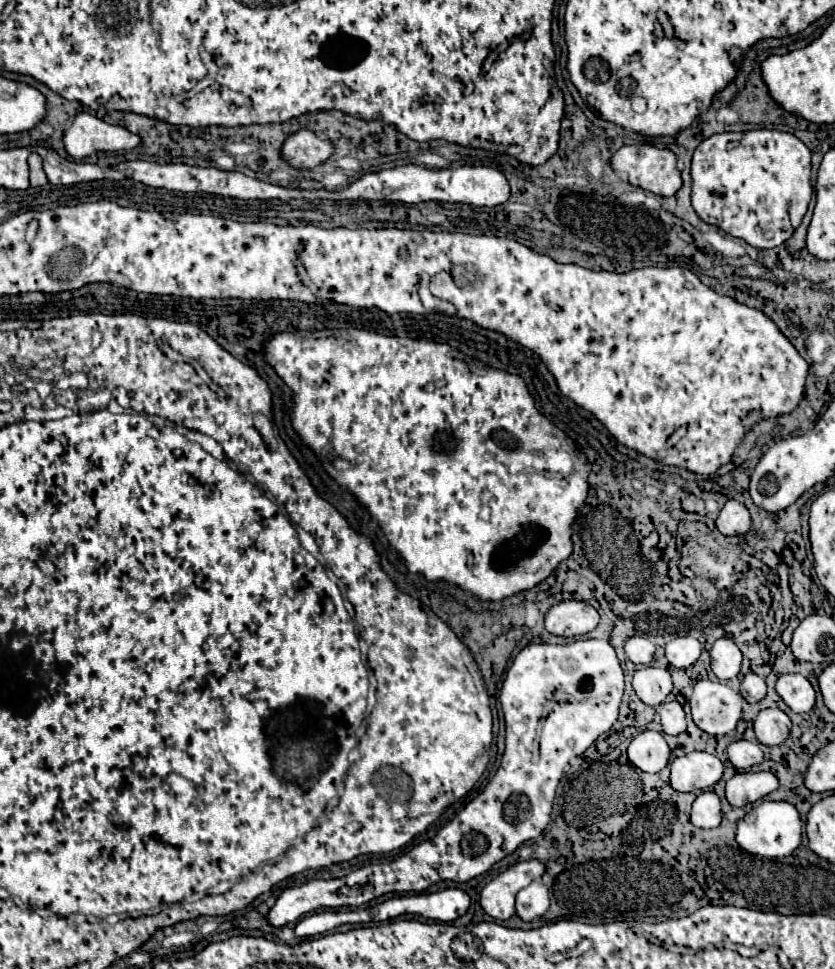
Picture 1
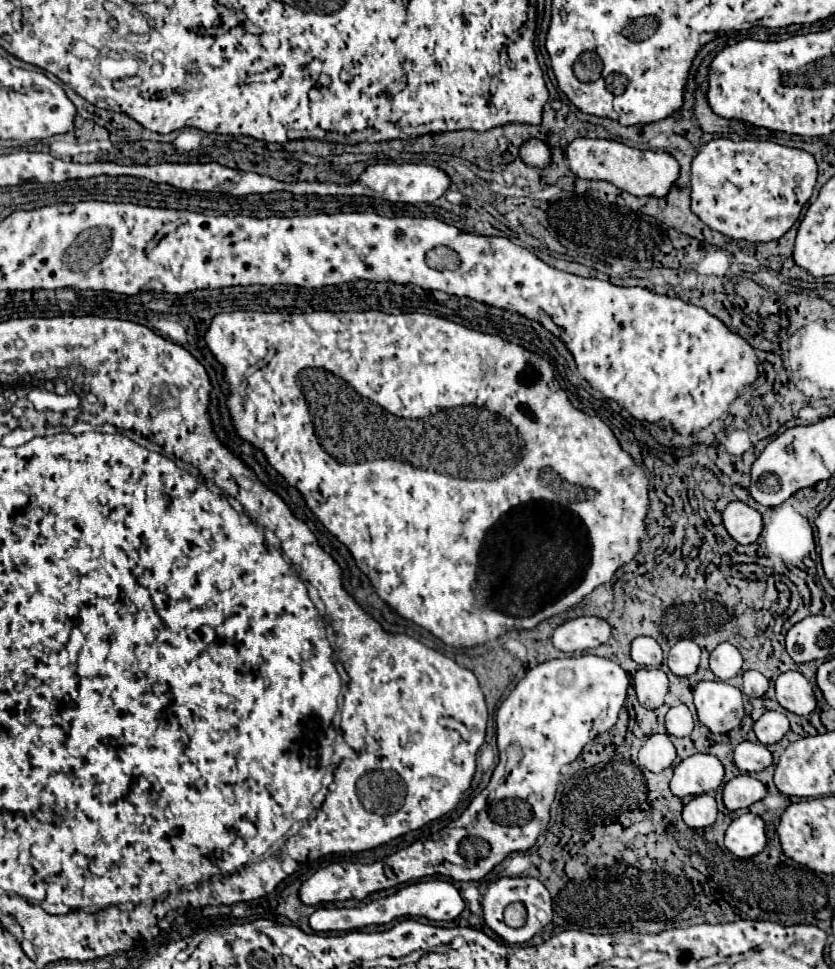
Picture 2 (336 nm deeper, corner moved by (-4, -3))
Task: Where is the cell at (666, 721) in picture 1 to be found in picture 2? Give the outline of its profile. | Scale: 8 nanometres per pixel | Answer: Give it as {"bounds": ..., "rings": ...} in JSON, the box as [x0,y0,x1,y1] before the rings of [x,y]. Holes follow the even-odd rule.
{"bounds":[665,705,693,737],"rings":[[[675,705],[667,711],[667,717],[665,717],[665,727],[667,727],[667,733],[669,735],[675,735],[675,737],[687,737],[691,735],[693,731],[693,715],[691,711],[687,709],[687,705]]]}

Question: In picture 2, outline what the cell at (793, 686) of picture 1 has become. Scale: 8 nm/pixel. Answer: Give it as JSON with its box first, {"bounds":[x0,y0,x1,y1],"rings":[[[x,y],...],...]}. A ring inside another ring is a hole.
{"bounds":[775,671,815,715],"rings":[[[799,671],[781,673],[777,677],[775,691],[779,705],[795,715],[809,715],[815,709],[813,687]]]}

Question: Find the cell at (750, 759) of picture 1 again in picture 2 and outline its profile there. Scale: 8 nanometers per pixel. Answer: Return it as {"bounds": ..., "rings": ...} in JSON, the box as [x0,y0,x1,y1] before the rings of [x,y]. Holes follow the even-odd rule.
{"bounds":[733,741,773,773],"rings":[[[743,741],[733,751],[733,761],[741,773],[757,773],[773,763],[771,753],[761,743]]]}

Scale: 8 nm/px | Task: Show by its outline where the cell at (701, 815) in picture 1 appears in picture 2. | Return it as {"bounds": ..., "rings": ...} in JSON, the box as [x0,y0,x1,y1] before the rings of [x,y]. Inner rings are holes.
{"bounds":[683,795,717,829],"rings":[[[711,795],[693,797],[683,807],[683,821],[691,829],[703,829],[707,825],[713,825],[715,817],[717,817],[717,803],[715,803],[715,797]]]}

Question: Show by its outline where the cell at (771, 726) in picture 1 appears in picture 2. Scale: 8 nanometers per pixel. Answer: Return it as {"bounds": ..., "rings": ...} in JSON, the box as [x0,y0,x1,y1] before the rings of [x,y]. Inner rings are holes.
{"bounds":[755,711,789,745],"rings":[[[765,711],[757,721],[755,721],[755,735],[763,745],[777,743],[783,739],[783,735],[789,731],[789,719],[785,713],[779,711]]]}

